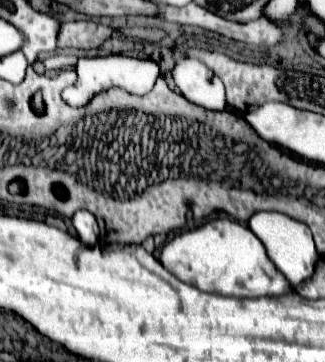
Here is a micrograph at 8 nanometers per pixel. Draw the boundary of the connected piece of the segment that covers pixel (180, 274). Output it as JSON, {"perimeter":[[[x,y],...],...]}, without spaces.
{"perimeter":[[[215,218],[199,228],[175,236],[163,246],[159,260],[181,282],[211,294],[261,298],[293,292],[287,278],[271,264],[261,240],[247,226],[231,218]]]}

